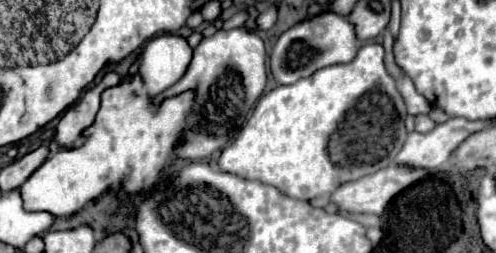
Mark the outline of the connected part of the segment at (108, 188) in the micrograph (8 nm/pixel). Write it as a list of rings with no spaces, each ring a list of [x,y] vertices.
[[[125,75],[121,77],[121,83],[115,87],[109,87],[101,93],[101,109],[95,117],[95,121],[83,131],[83,143],[75,143],[69,149],[61,149],[55,155],[51,155],[39,169],[31,173],[31,177],[17,187],[23,195],[23,203],[27,211],[47,211],[55,217],[73,217],[77,211],[81,211],[89,201],[95,201],[107,193],[115,193],[117,201],[125,201],[135,193],[141,193],[149,187],[153,187],[157,181],[165,179],[167,165],[177,159],[175,145],[181,143],[181,133],[185,133],[187,115],[193,111],[197,91],[189,89],[173,97],[165,97],[161,103],[155,103],[143,89],[141,75]]]

